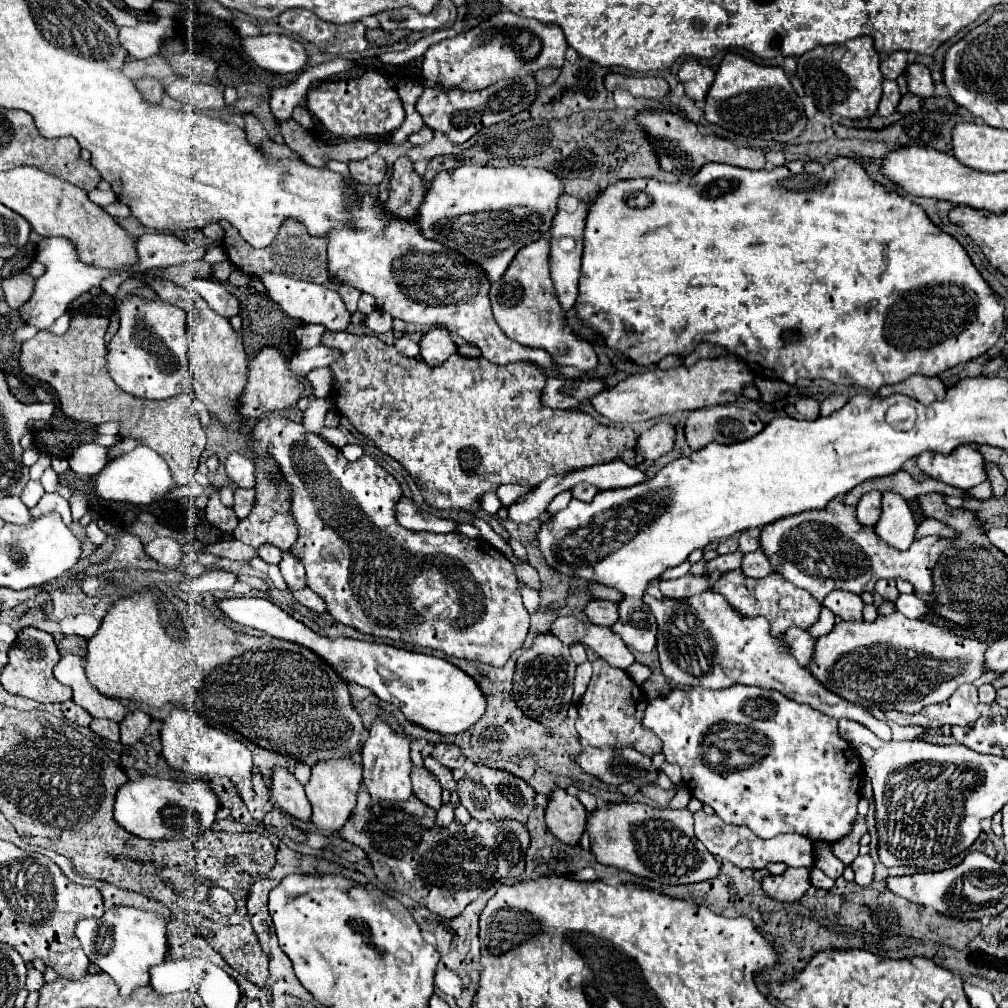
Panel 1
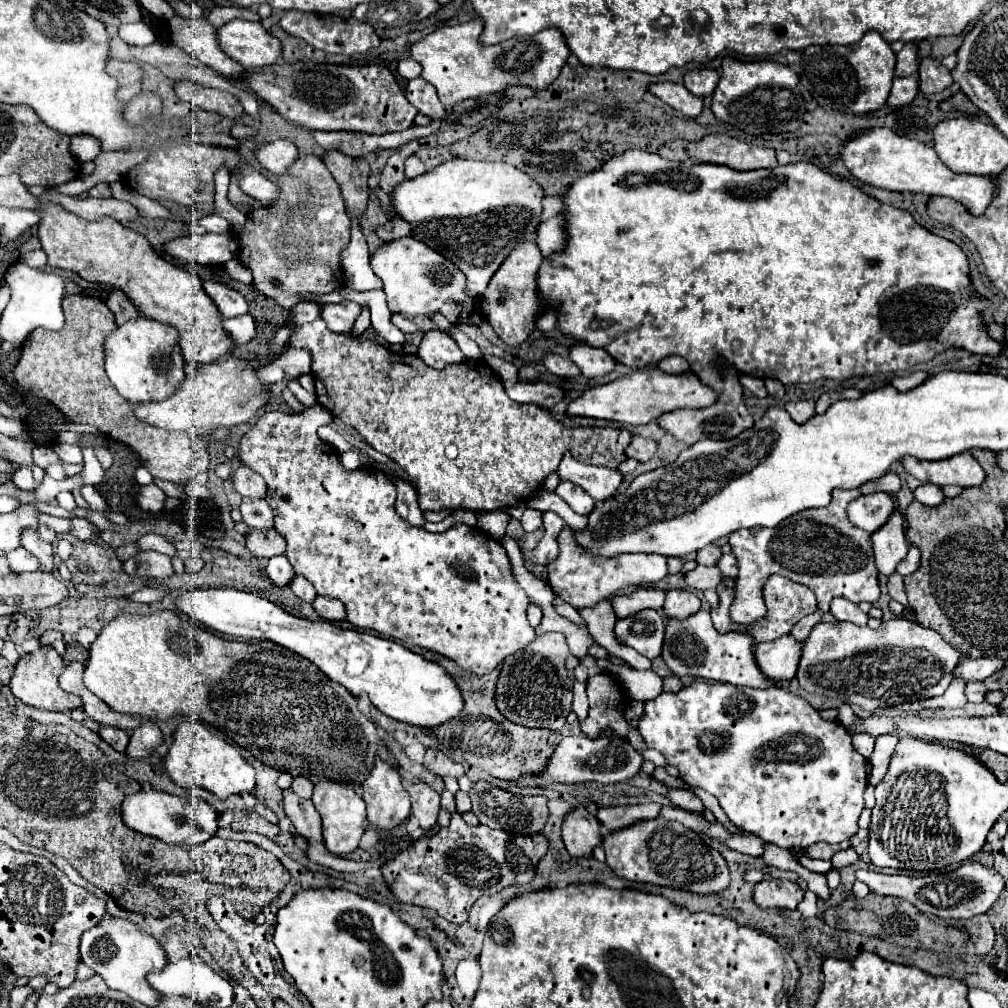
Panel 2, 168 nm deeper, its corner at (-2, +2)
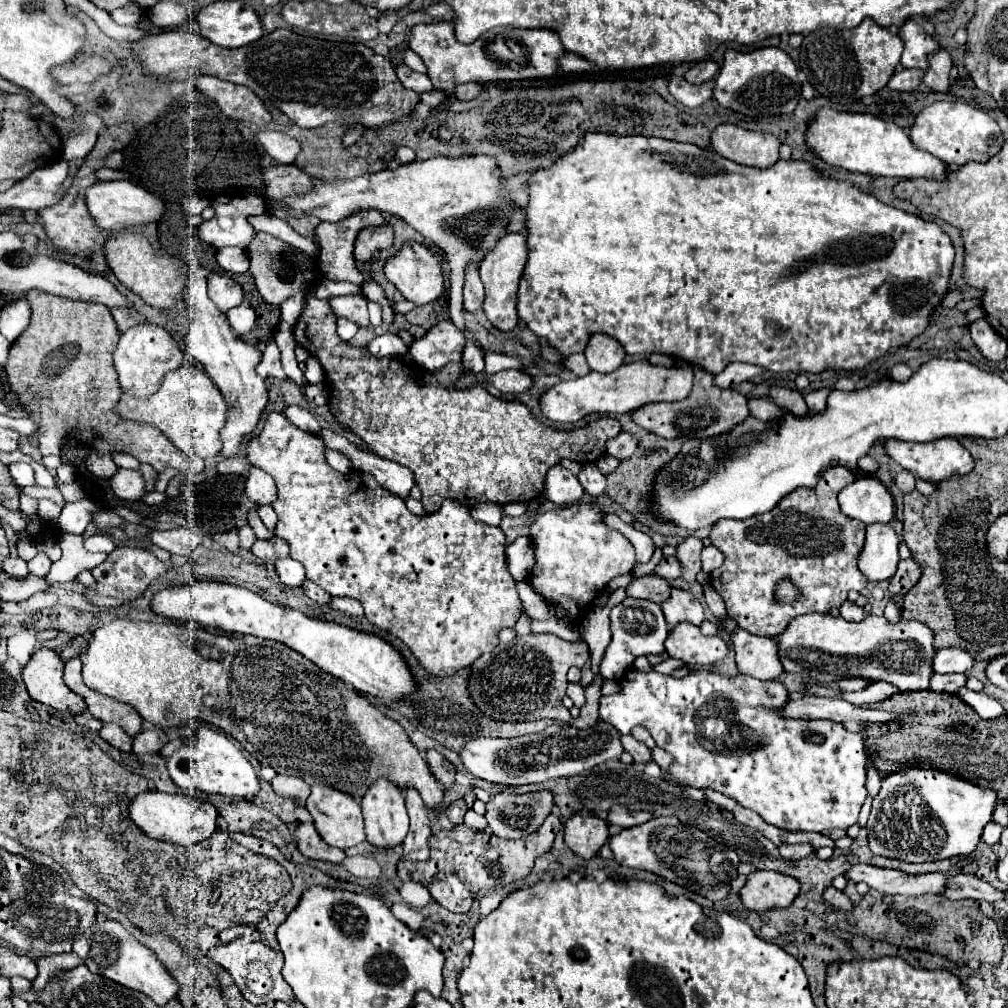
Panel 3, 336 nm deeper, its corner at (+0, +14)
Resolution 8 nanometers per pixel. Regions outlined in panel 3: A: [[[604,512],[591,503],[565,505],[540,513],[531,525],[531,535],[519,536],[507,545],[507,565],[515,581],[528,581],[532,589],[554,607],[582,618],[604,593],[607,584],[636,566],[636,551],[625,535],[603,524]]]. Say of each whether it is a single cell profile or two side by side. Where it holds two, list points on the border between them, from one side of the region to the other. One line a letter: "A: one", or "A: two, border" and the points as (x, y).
A: two, border (530, 536), (534, 547), (535, 561), (526, 576), (527, 580)

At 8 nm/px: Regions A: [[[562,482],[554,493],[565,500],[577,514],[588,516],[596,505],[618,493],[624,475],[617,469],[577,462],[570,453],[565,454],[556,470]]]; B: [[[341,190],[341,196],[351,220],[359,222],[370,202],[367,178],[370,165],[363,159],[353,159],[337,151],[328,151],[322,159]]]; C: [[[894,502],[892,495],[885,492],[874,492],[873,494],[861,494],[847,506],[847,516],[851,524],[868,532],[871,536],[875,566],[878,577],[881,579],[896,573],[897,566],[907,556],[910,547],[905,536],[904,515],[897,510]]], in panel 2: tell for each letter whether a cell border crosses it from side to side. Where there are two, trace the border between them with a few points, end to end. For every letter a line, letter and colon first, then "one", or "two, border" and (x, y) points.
A: two, border (562, 481), (567, 480), (578, 485), (597, 503)
B: one
C: two, border (896, 509), (885, 523), (870, 534)

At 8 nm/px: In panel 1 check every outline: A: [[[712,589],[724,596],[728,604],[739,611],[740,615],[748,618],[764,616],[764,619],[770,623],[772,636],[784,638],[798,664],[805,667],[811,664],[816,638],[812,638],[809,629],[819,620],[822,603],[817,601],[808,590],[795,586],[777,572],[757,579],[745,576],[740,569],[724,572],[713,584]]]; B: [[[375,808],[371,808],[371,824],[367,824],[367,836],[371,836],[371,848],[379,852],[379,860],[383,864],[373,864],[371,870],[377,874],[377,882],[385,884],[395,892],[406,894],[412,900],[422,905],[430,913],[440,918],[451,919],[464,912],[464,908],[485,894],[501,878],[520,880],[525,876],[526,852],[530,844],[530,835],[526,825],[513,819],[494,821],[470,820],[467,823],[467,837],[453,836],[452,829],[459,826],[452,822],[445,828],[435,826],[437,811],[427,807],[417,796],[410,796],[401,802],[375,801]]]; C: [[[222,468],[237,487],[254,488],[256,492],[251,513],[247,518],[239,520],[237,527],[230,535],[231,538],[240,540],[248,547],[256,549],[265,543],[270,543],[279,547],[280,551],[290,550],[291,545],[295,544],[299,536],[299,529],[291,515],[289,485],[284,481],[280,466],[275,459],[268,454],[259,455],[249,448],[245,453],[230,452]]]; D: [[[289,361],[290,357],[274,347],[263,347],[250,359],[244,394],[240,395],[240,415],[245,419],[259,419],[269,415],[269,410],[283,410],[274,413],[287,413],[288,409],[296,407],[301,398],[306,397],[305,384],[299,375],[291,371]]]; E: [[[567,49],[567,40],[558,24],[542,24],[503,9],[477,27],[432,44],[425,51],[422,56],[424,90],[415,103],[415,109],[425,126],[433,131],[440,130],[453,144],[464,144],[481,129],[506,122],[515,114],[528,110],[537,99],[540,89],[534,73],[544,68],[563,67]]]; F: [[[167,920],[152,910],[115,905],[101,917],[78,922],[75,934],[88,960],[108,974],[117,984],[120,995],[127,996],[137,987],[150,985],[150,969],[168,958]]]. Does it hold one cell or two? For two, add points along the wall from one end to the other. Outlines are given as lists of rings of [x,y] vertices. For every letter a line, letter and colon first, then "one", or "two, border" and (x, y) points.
A: two, border (808, 631), (798, 626), (791, 626), (782, 636)
B: one
C: two, border (245, 452), (254, 464), (254, 487)
D: one
E: two, border (533, 73), (499, 79), (473, 90), (445, 87), (438, 82), (424, 86)
F: one

